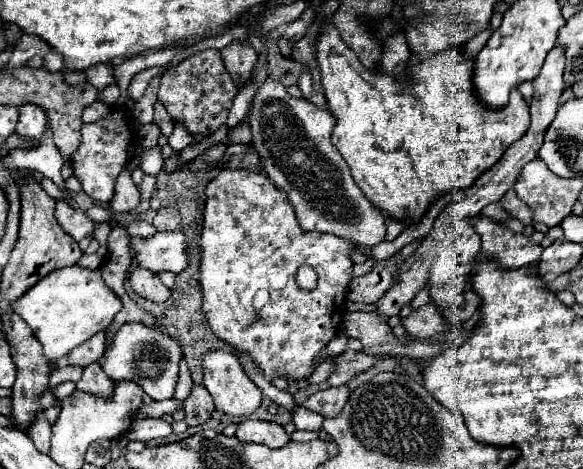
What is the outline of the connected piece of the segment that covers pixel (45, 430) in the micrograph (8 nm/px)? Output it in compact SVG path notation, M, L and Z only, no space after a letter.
M37 411L33 421L27 427L27 435L35 443L35 447L43 453L49 453L49 439L51 439L51 423L45 417L45 411Z

